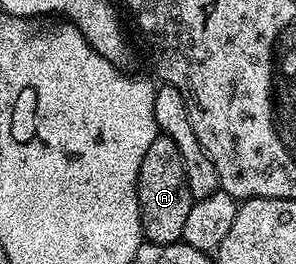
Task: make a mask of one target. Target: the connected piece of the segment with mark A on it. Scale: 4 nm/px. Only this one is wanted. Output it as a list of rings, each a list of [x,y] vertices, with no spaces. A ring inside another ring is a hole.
[[[158,135],[144,153],[138,175],[138,205],[142,219],[142,235],[152,244],[177,244],[184,234],[184,221],[192,210],[195,198],[188,190],[184,158],[172,138]]]

